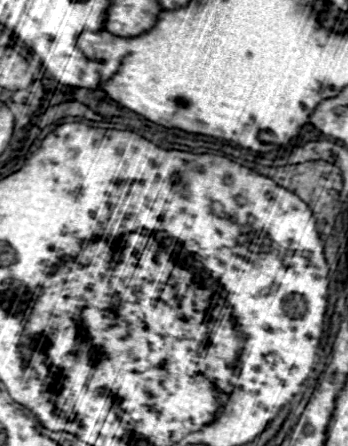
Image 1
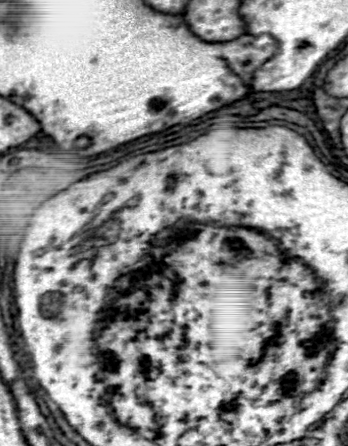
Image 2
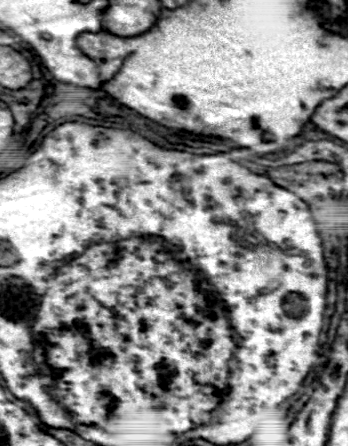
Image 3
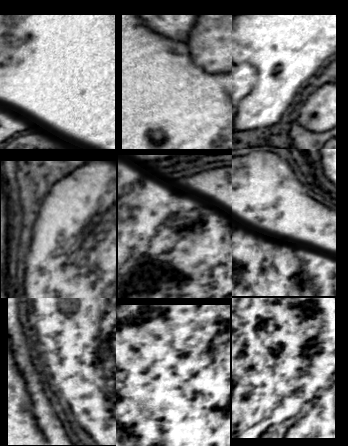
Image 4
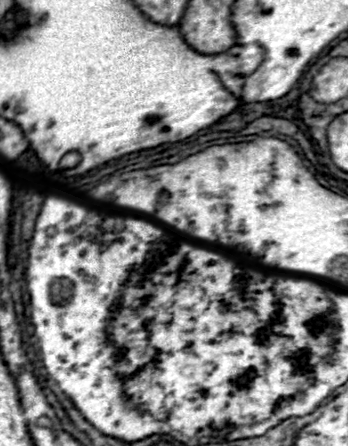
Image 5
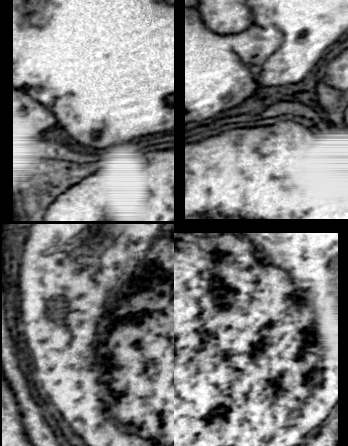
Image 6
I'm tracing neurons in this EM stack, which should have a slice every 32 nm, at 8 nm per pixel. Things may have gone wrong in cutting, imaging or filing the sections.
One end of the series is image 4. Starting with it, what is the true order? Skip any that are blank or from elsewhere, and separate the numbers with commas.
4, 6, 2, 5, 1, 3

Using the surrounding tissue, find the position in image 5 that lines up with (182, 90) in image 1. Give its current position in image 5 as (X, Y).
(157, 106)

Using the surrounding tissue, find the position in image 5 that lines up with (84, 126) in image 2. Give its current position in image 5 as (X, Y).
(74, 142)

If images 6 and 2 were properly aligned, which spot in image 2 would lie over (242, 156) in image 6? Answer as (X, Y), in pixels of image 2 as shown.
(232, 155)

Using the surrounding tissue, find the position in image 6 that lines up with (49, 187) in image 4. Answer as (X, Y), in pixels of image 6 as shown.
(53, 197)

